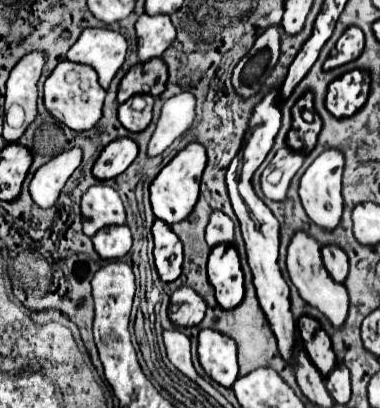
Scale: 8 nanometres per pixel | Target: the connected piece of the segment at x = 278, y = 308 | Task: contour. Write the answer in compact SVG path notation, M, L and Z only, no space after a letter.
M272 91L254 107L254 113L252 113L250 125L248 125L248 133L244 139L244 147L232 159L228 173L226 173L226 183L228 183L228 195L232 201L234 213L240 221L240 229L242 229L242 235L246 241L248 263L250 263L250 269L254 275L254 287L256 287L260 307L278 339L278 349L280 349L282 359L286 363L292 363L292 359L296 357L296 349L298 349L298 327L296 327L296 319L290 311L290 289L278 267L278 247L280 247L278 219L264 205L264 201L258 199L256 193L252 191L252 175L260 167L260 163L266 159L268 151L272 149L278 129L280 129L280 105L278 105L278 93Z

